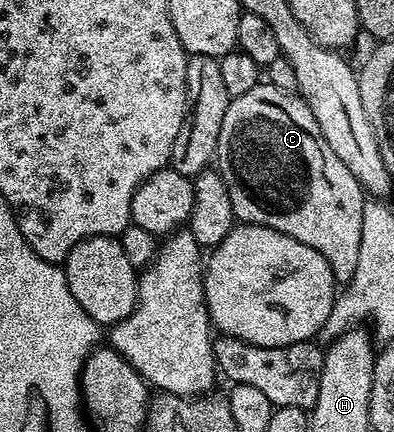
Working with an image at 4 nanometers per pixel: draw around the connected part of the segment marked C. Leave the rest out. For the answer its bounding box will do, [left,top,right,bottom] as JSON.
[215,80,365,283]

